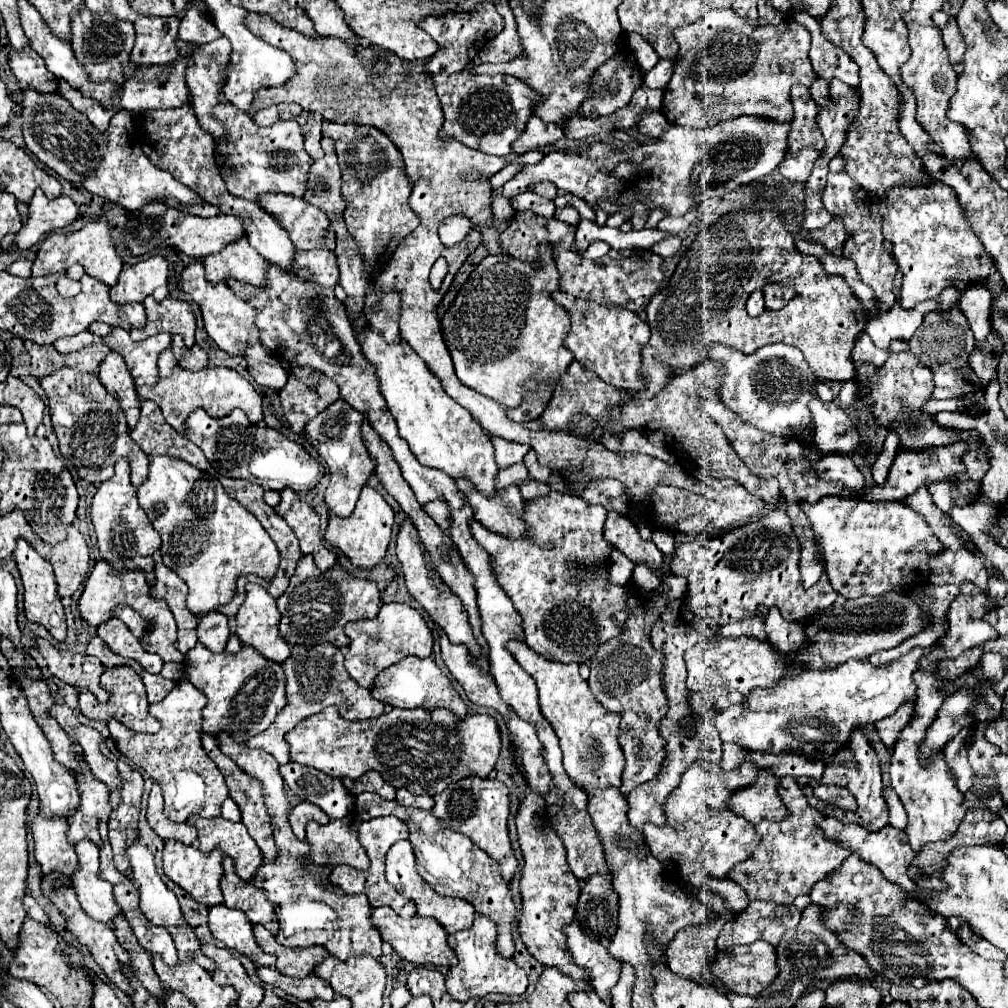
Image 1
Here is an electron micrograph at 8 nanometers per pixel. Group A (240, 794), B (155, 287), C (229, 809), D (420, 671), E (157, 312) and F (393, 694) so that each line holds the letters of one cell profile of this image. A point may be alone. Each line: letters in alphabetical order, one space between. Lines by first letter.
A
B
C
D F
E

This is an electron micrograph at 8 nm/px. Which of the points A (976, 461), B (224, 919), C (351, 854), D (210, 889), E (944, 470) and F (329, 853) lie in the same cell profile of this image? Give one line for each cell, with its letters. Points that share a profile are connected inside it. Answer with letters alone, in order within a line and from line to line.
A
B
C F
D
E

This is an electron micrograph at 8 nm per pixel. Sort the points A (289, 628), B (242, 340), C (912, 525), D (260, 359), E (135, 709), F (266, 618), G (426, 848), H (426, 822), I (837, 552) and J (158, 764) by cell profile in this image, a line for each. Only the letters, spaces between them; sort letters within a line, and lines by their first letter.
A
B
C I
D
E
F
G H
J

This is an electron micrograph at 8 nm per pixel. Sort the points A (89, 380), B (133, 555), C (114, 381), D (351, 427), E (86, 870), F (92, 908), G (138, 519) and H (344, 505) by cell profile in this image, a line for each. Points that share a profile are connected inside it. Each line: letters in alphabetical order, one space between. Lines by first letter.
A
B G
C
D H
E F

